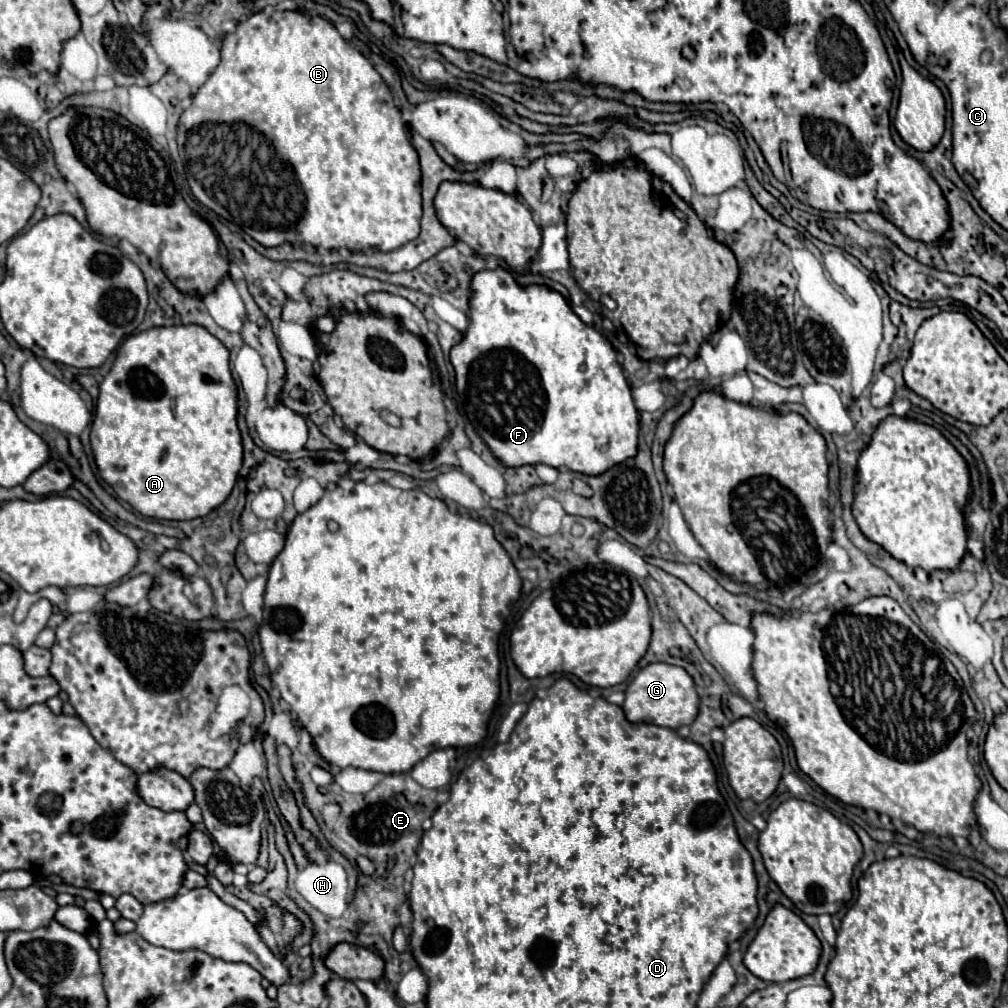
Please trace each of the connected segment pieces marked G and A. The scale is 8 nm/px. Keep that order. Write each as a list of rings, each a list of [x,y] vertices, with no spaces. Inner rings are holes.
[[[650,663],[640,669],[628,685],[622,709],[630,723],[652,723],[678,729],[682,725],[690,725],[698,715],[698,693],[692,677],[682,667],[668,663]]]
[[[200,325],[152,327],[142,333],[130,335],[118,347],[116,361],[114,361],[110,373],[100,383],[96,413],[94,413],[92,431],[90,431],[90,447],[92,447],[100,477],[114,489],[114,493],[122,501],[130,503],[138,513],[142,513],[146,517],[154,517],[154,519],[166,519],[166,521],[188,521],[188,519],[208,515],[212,509],[216,509],[218,505],[222,505],[228,499],[228,495],[238,479],[238,471],[242,467],[242,439],[240,439],[240,431],[236,427],[236,383],[230,373],[228,349]]]

